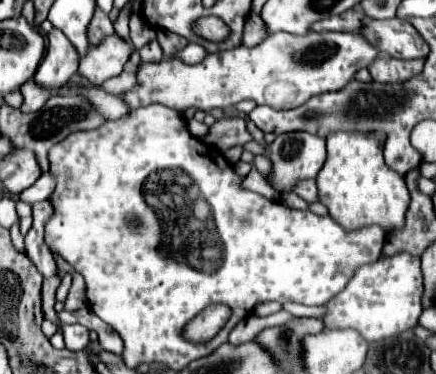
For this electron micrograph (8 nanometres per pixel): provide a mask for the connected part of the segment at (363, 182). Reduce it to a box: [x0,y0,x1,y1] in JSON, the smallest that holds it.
[316,131,410,231]

